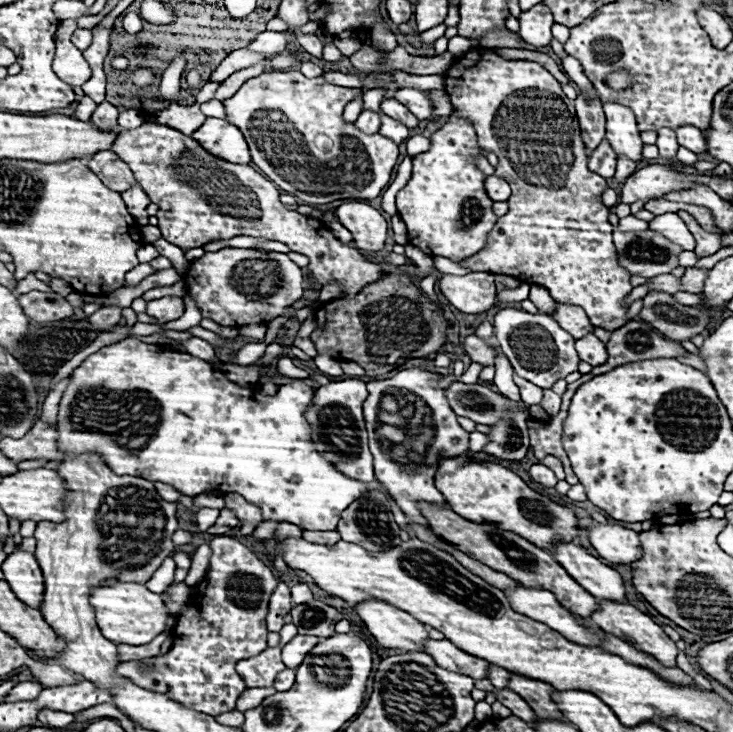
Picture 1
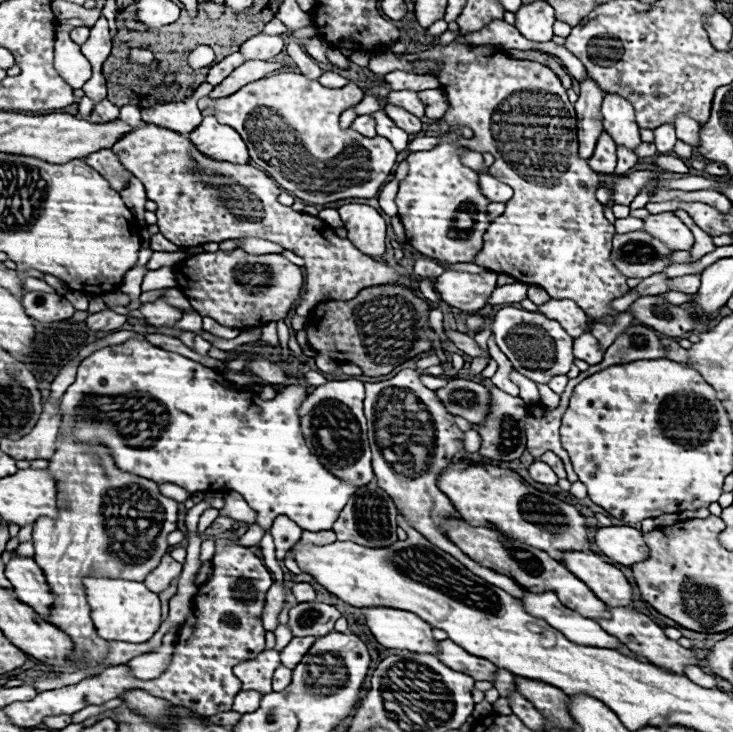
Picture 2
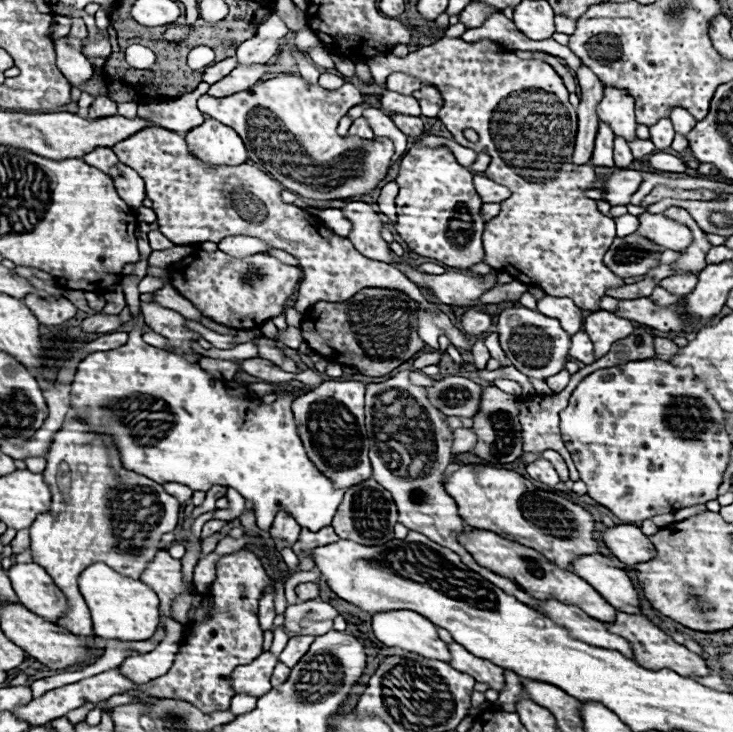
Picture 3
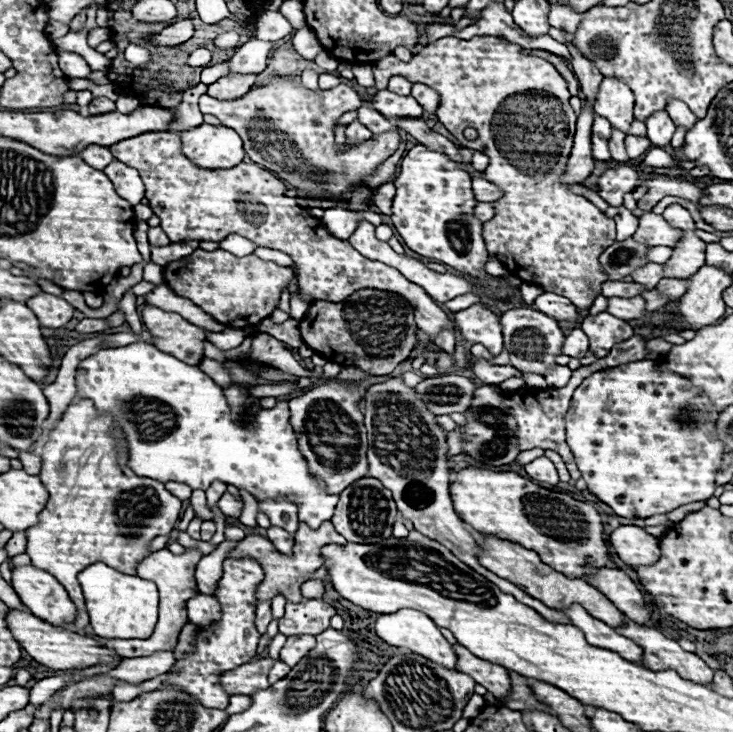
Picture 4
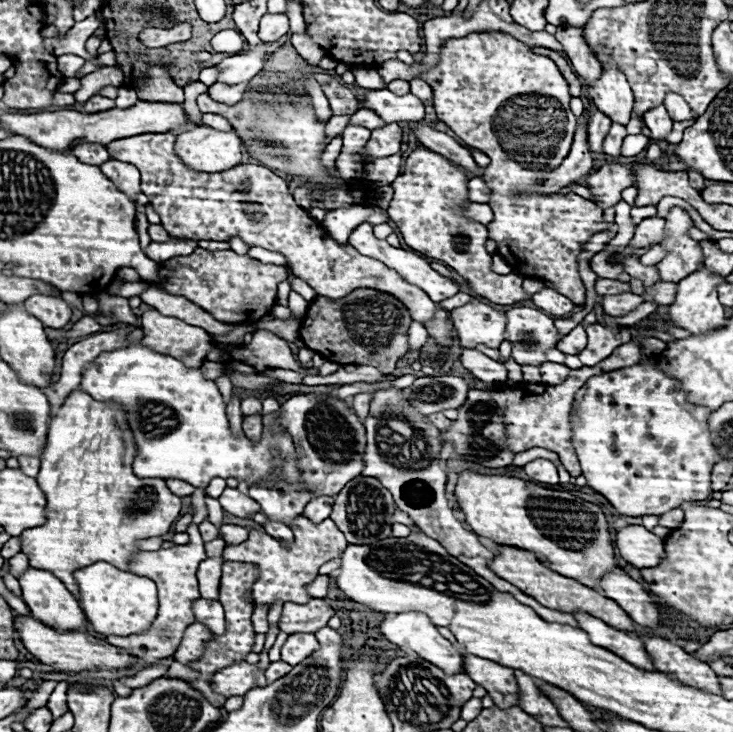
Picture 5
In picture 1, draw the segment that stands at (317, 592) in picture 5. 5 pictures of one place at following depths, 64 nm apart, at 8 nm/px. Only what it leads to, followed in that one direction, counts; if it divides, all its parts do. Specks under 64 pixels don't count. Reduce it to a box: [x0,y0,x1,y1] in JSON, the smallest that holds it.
[290,584,312,604]

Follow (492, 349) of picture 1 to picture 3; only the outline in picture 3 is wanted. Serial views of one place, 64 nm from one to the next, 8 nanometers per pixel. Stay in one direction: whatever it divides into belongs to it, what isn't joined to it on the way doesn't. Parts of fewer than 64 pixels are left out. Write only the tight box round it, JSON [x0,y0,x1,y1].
[112,128,470,350]

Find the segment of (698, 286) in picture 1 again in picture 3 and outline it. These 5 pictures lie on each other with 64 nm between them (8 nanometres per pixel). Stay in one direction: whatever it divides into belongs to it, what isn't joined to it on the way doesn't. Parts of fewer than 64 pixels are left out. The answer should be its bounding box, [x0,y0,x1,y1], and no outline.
[660,276,696,296]

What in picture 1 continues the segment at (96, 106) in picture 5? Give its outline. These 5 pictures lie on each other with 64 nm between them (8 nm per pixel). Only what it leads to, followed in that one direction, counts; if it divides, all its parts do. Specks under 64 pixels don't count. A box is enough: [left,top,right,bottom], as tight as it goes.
[90,100,118,130]

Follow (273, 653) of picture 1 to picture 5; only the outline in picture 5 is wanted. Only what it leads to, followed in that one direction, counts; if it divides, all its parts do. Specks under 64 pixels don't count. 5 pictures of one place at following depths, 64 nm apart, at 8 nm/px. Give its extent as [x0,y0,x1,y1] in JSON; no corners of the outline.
[212,662,266,698]

